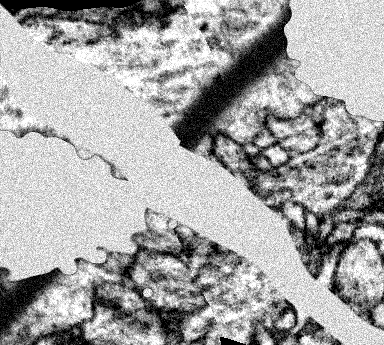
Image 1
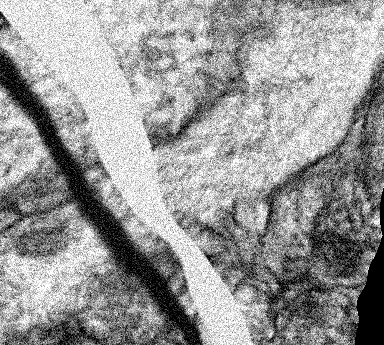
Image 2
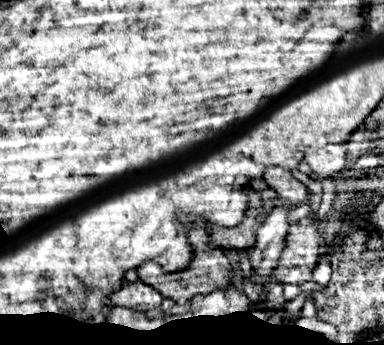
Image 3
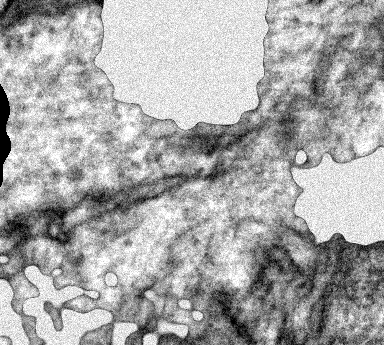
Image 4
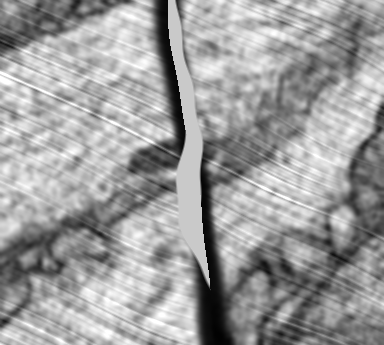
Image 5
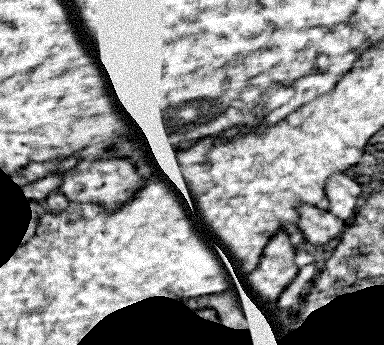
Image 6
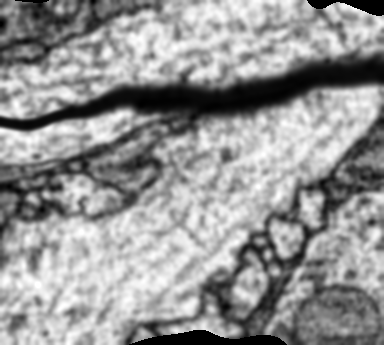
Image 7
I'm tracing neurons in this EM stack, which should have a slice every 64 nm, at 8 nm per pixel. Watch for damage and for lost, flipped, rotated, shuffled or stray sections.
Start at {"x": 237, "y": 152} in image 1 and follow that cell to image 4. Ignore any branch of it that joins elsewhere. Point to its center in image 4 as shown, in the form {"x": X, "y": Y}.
{"x": 306, "y": 254}

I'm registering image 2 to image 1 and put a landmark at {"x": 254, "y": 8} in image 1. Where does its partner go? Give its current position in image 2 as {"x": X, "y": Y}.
{"x": 167, "y": 38}

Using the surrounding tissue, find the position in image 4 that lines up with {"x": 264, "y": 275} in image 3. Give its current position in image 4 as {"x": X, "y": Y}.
{"x": 270, "y": 339}

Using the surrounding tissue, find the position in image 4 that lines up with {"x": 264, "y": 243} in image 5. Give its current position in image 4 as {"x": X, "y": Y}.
{"x": 274, "y": 241}

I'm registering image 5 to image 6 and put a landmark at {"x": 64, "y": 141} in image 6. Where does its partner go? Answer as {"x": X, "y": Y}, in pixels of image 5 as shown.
{"x": 58, "y": 206}

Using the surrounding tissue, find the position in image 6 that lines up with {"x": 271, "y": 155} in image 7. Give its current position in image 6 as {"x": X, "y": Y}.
{"x": 296, "y": 156}

